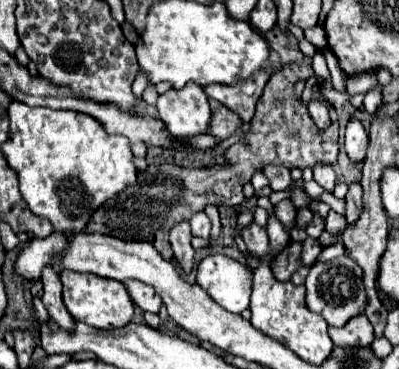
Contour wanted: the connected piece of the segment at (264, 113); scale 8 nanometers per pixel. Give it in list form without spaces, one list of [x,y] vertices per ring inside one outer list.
[[[304,57],[302,61],[284,65],[274,73],[264,89],[262,99],[258,101],[256,115],[250,123],[250,131],[234,143],[226,153],[224,165],[212,165],[204,169],[186,169],[178,165],[148,165],[146,171],[138,171],[134,187],[126,187],[118,199],[106,201],[86,225],[86,233],[104,233],[110,237],[126,241],[148,241],[156,251],[170,261],[172,249],[168,243],[170,229],[180,221],[190,221],[194,213],[204,211],[206,205],[226,205],[236,207],[246,197],[242,195],[244,183],[266,165],[284,165],[306,169],[316,163],[334,163],[338,157],[339,124],[332,121],[328,129],[318,129],[308,113],[308,107],[294,93],[298,81],[314,77],[312,59]]]

